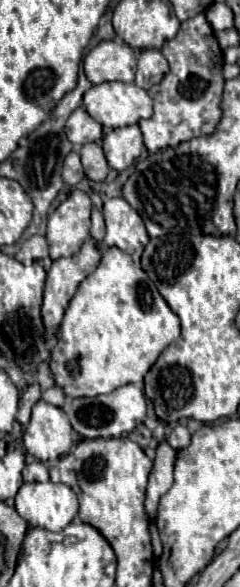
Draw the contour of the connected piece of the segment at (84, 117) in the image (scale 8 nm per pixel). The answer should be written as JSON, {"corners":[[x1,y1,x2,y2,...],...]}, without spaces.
{"corners":[[81,106,77,108,67,124,65,124,65,134,67,138,75,144,75,146,81,146,81,144,87,144,87,142,97,142,103,138,103,126,99,122,95,122,87,110]]}

